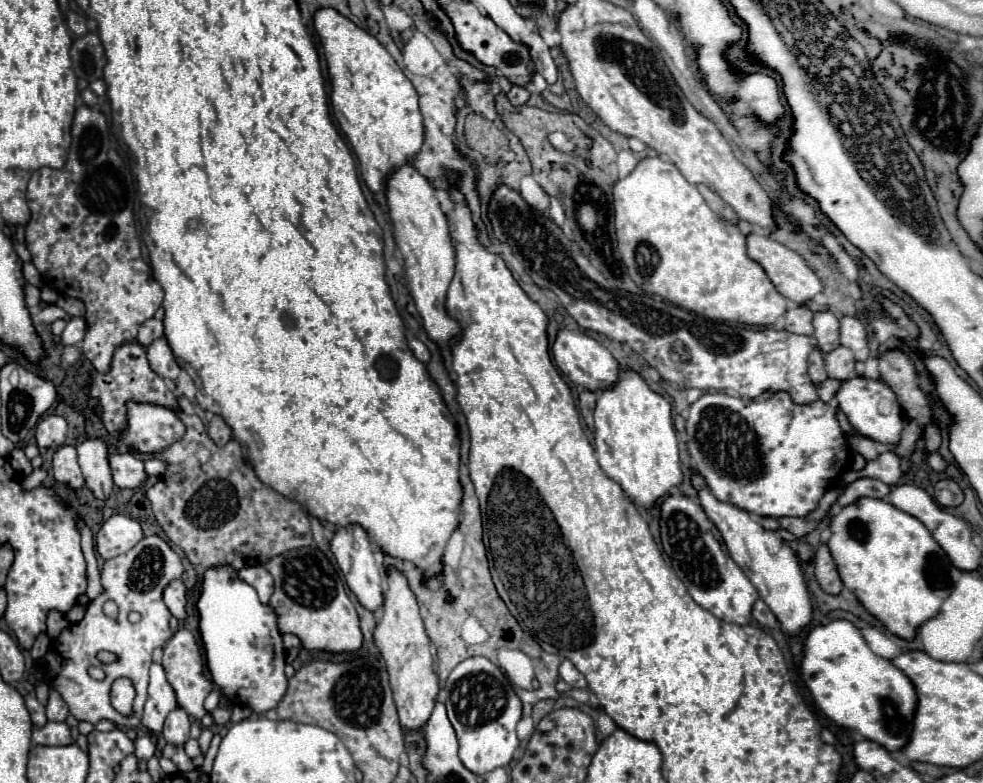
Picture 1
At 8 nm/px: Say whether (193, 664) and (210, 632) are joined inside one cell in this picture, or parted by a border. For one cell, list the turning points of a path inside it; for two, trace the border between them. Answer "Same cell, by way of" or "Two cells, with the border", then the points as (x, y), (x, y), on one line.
Two cells, with the border (199, 641), (199, 643), (201, 643), (201, 648), (203, 650), (203, 658), (205, 660), (206, 668)

